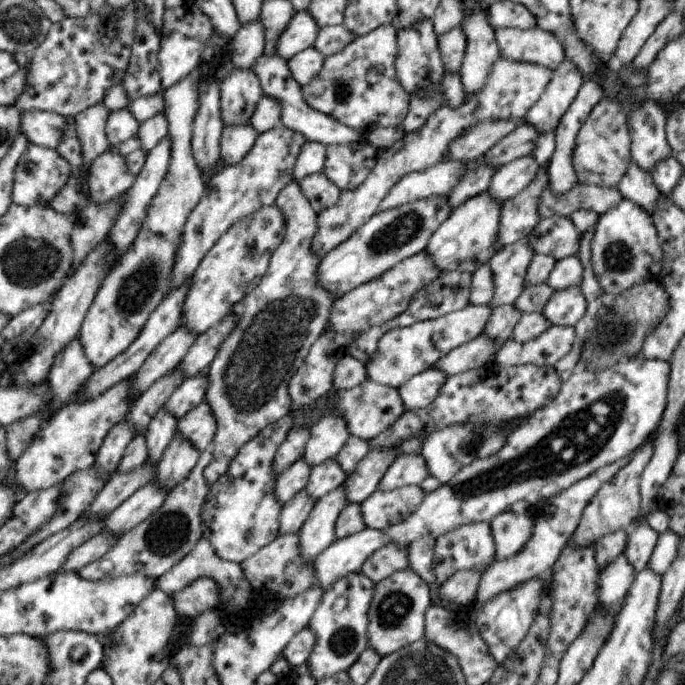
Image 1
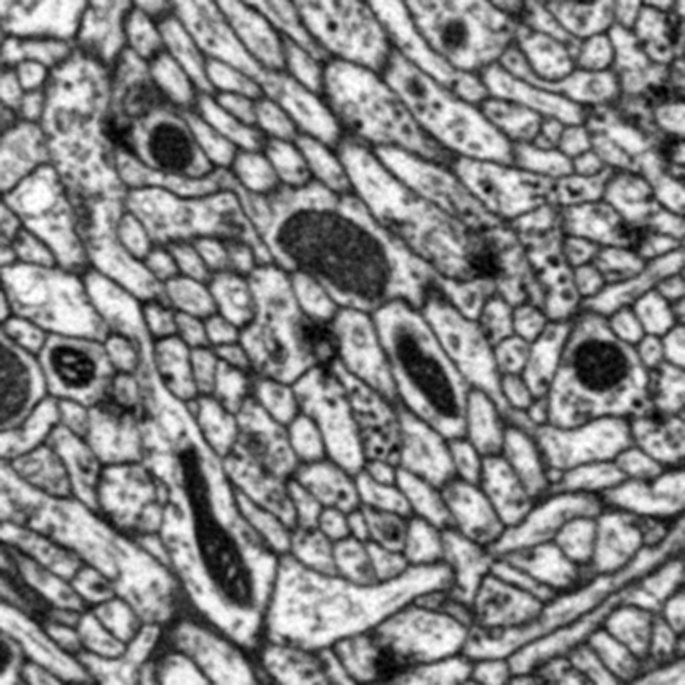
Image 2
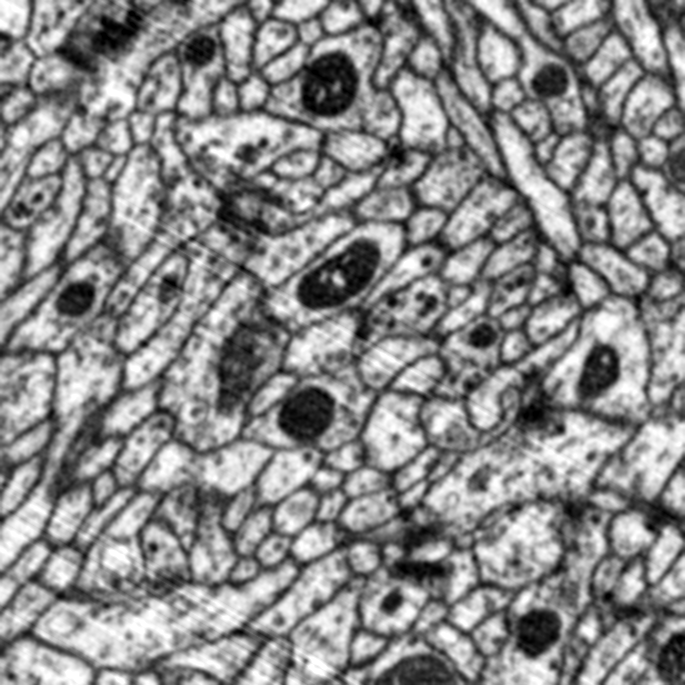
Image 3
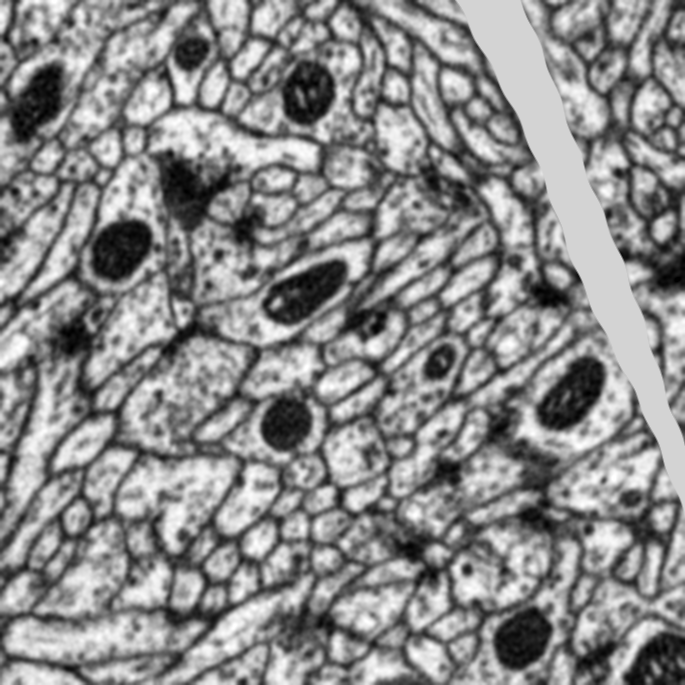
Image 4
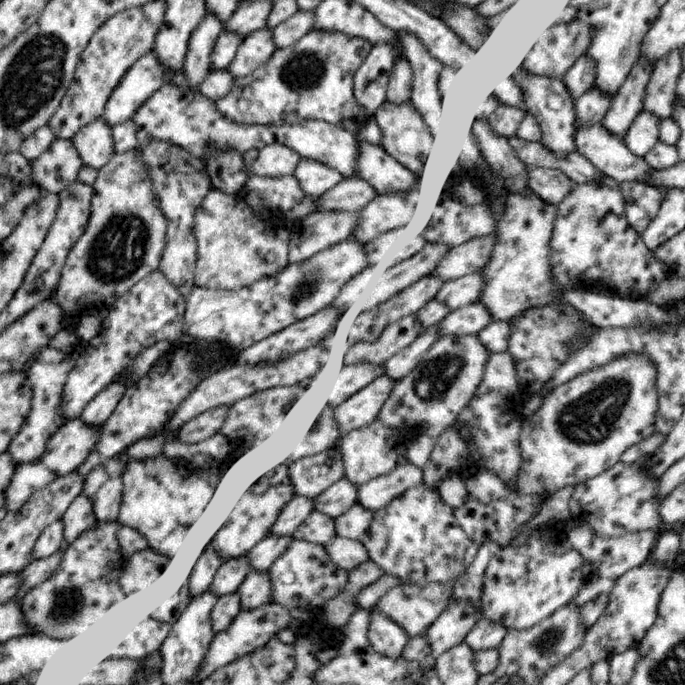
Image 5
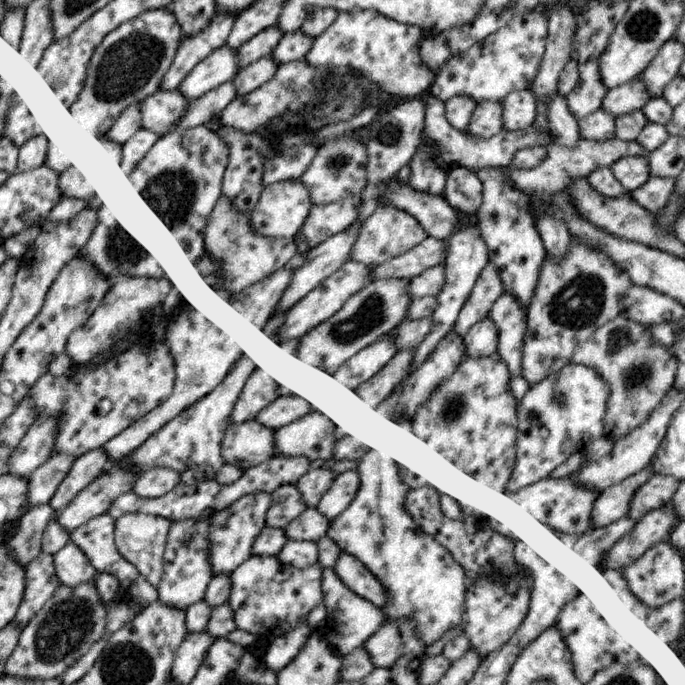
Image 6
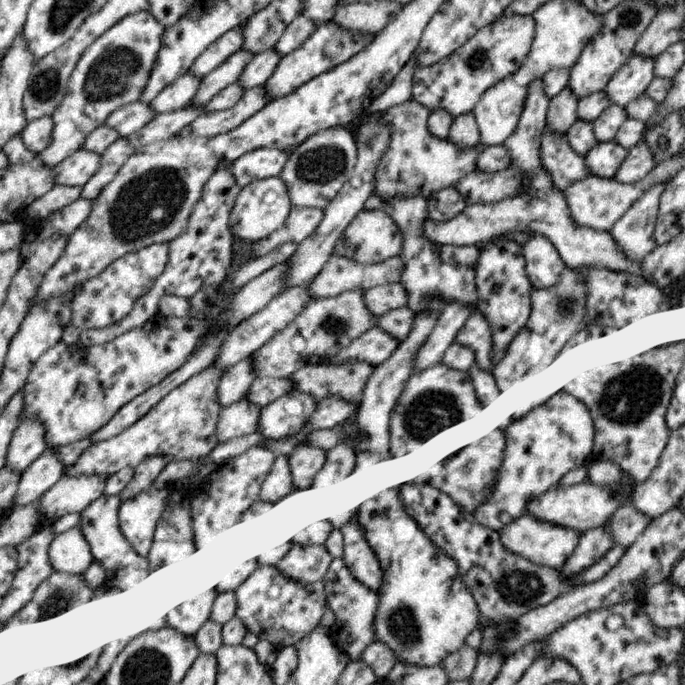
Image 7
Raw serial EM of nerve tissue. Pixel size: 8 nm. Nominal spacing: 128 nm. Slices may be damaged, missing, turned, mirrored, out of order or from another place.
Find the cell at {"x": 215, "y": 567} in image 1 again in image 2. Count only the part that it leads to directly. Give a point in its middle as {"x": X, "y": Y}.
{"x": 332, "y": 236}

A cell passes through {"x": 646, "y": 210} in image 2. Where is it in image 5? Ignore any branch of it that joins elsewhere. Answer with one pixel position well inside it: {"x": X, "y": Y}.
{"x": 148, "y": 75}

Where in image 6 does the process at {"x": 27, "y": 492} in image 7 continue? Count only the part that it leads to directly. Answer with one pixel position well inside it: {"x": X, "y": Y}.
{"x": 50, "y": 474}

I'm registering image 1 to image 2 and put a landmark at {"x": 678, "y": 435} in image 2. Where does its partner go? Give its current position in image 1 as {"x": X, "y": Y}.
{"x": 401, "y": 0}

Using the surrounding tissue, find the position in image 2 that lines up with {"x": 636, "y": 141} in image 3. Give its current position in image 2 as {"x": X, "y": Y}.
{"x": 514, "y": 654}

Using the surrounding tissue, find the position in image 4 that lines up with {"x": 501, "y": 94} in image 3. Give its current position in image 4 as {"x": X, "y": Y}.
{"x": 477, "y": 106}

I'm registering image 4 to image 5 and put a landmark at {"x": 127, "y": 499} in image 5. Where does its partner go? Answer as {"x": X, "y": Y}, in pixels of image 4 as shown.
{"x": 118, "y": 513}

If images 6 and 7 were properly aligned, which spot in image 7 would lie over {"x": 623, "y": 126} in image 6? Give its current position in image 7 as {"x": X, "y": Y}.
{"x": 606, "y": 121}

